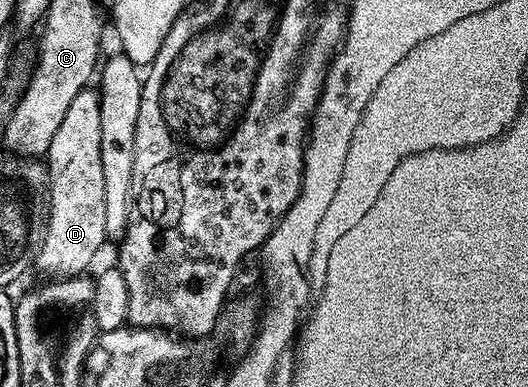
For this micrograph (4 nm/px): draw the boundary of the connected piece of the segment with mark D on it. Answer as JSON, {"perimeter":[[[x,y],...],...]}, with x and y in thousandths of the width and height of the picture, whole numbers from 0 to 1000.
{"perimeter":[[[161,230],[148,240],[148,251],[140,251],[140,264],[133,271],[110,344],[102,344],[102,364],[95,364],[87,429],[87,594],[64,690],[66,698],[76,698],[83,716],[152,716],[180,674],[189,636],[201,628],[201,478],[193,478],[193,292],[188,233]]]}

